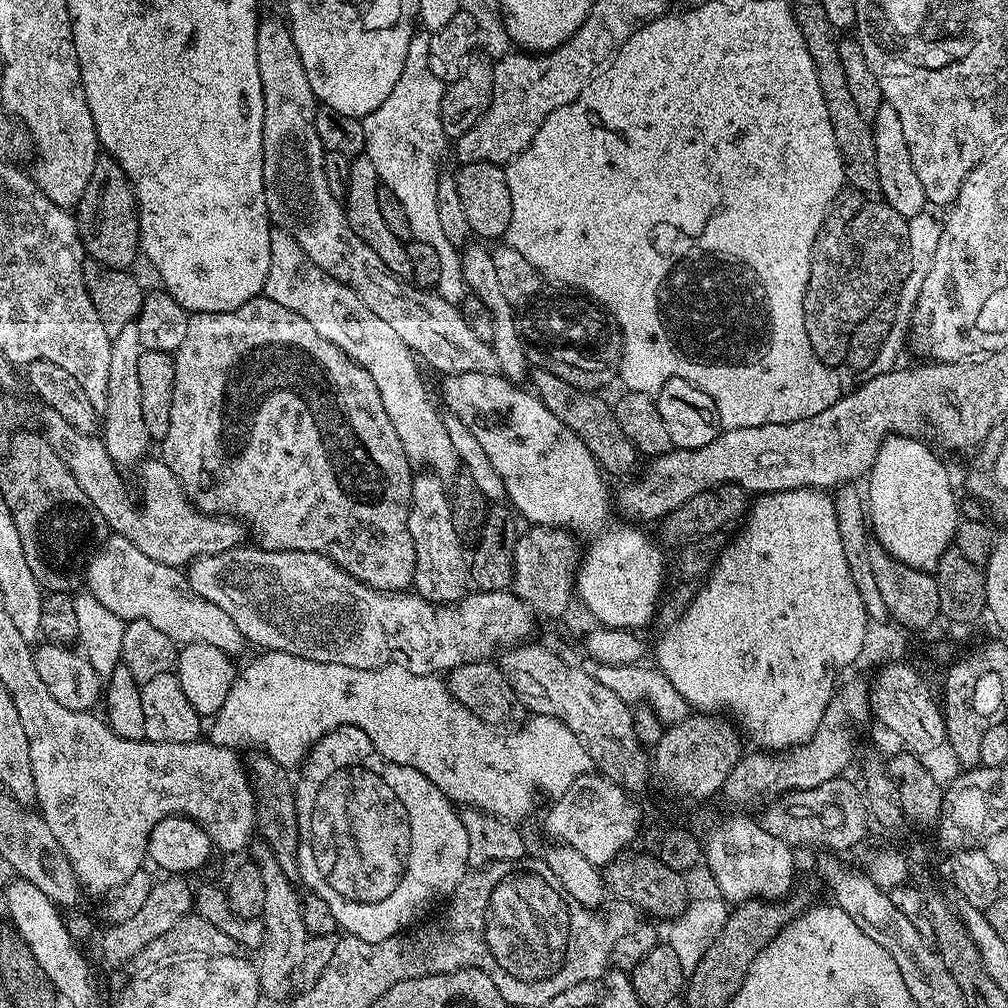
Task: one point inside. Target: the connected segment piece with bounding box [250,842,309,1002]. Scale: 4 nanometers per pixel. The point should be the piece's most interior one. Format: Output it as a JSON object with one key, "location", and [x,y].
{"location":[285,938]}

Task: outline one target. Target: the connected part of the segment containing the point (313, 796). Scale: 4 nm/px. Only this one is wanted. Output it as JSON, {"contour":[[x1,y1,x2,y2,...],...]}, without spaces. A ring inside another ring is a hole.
{"contour":[[343,724,341,728,327,732,318,743,312,745,299,772,300,781,297,779,294,784,300,831,300,848,297,850,299,879,304,882,308,892,318,894,318,898,330,902,330,910,334,910,337,925,341,929,344,928,343,931,347,935,357,936,366,942,382,942,386,938,397,936,413,927,439,896,444,898,452,893,460,885,461,878,469,871,468,831,460,821,460,812,454,807,453,801,444,796,442,790,438,790,438,786,434,786,434,782,430,782,430,778,426,778,418,770,387,760,360,728,352,724]]}

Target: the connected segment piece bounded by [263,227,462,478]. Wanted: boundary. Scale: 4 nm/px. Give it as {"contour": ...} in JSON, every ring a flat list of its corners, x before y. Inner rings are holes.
{"contour":[[273,227,270,238,270,270,266,274,263,295,302,314,306,322,310,322,310,326,314,326,314,330,322,334,322,338,334,342,334,346,341,348,351,360,366,369,370,378,374,378,374,386,378,386,378,394,382,394,382,406,386,414,390,414,390,422,394,422,394,430,398,430,398,438,409,460,417,465,424,464,420,466,427,466,441,478,455,477,461,471,462,465,454,450,454,442,450,442,450,434,446,434,444,416,436,413,424,398,424,392,420,389,420,372,416,369,418,360,408,349,406,342,402,342,402,338,398,338,398,334,390,330,390,325,382,322,382,318,378,318,378,314,374,314,374,310,370,310,370,306,366,306,366,302,362,302,362,298,358,298,354,290,350,290,345,284,321,270,302,250,302,246,294,242,292,235,278,227]]}

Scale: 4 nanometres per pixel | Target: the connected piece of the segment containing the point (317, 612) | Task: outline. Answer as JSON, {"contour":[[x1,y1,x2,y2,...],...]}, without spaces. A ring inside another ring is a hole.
{"contour":[[237,546,213,556,199,556,198,559,192,561,186,575,189,584,192,585,192,591,197,592,206,602,214,602,214,606,226,610,226,614,230,614,230,618,234,618,234,626,238,626,238,630,244,635,245,641,249,645,257,644,260,650,285,652,286,654,301,656,307,660,317,660,318,662,326,662,327,664,341,664,342,666,358,669,384,668,387,664,403,664,404,667,414,674,431,676,433,674,447,673,453,668,469,664,472,660,483,660,491,657,493,655,491,652,499,644,504,644,503,646,515,646,527,641,531,637,528,635,532,632,532,617,534,617,534,612,529,607,529,604,520,599,512,590,502,592,482,592,476,590,471,594,465,595,464,599,456,601,455,604,441,604,437,606,431,604,428,600,423,600,422,597,416,595,415,591,412,590,377,592,376,589,366,586,358,578,351,576,346,570,339,568,330,557,323,556,320,552,295,552,294,550,271,552,259,546,253,546,253,548,244,547]]}

